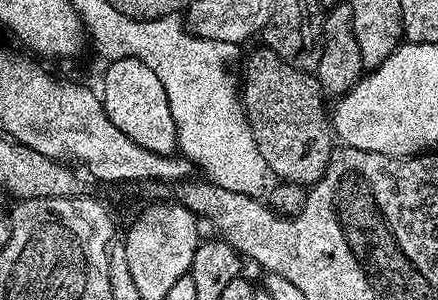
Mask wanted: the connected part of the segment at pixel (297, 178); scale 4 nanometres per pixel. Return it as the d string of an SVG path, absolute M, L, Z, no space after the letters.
M259 47L259 50L250 55L245 65L245 83L241 85L239 98L251 125L255 145L259 145L263 161L278 180L306 185L321 180L335 150L335 136L330 116L327 114L327 103L325 107L324 95L312 72L295 69L269 48Z

